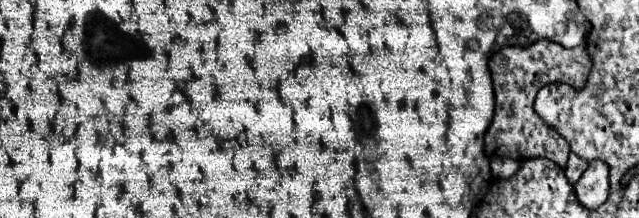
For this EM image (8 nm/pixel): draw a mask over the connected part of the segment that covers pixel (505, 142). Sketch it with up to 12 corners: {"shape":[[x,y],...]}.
{"shape":[[550,39],[488,59],[496,111],[486,157],[544,157],[568,141],[534,111],[550,83],[582,89],[586,47]]}

